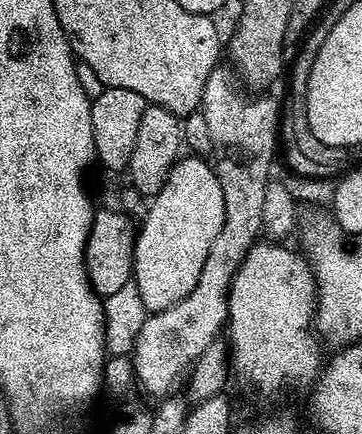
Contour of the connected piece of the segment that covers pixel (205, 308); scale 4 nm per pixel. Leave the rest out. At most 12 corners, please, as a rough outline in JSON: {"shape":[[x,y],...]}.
{"shape":[[215,66],[200,111],[224,224],[177,306],[149,313],[139,389],[171,395],[228,320],[263,235],[280,104]]}

